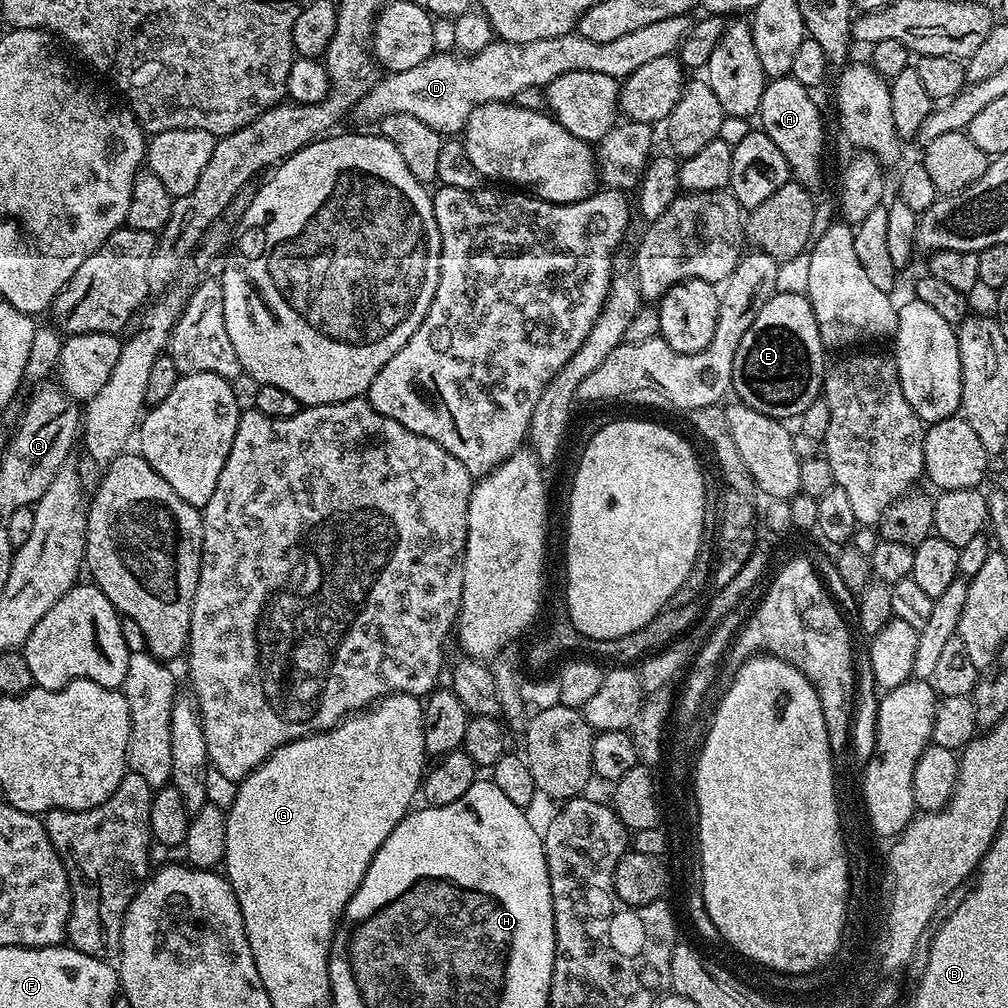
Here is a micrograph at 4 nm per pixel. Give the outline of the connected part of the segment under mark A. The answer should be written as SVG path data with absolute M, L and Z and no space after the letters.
M777 76L764 85L762 102L758 113L759 127L768 135L770 142L782 150L795 183L805 188L815 189L820 180L820 167L824 160L824 120L816 105L813 93L802 82L790 76Z

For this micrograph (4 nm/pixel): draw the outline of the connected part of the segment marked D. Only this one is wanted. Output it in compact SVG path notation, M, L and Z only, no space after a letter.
M675 16L662 18L662 22L650 22L650 26L641 26L640 29L626 34L623 38L614 38L614 42L590 42L590 38L582 38L575 31L570 31L565 36L525 44L511 44L497 39L490 46L486 46L486 50L478 50L478 54L473 56L457 54L455 51L436 52L426 62L418 66L410 66L410 70L394 72L378 80L376 85L356 103L354 116L360 120L379 122L395 112L414 114L414 118L426 122L426 126L430 126L435 132L452 138L463 133L464 123L478 106L515 101L518 90L527 90L530 86L544 88L551 80L562 74L593 72L594 74L610 74L616 80L623 81L625 76L634 74L634 70L646 66L646 62L654 62L654 58L673 55L679 49L680 39L692 29L692 26L693 21L688 16Z

